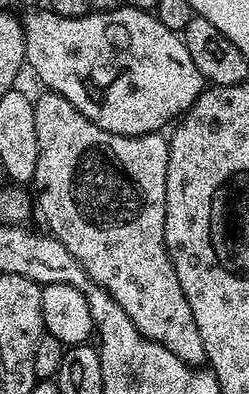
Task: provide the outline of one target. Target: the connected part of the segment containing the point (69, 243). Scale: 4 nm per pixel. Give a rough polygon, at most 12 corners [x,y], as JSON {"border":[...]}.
{"border":[[34,100],[36,208],[150,340],[206,360],[165,135]]}

